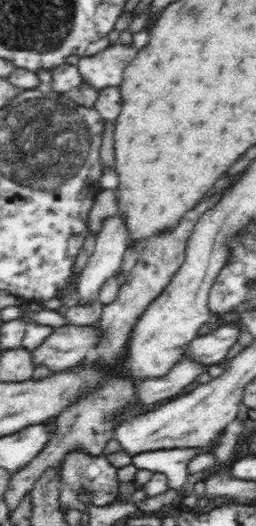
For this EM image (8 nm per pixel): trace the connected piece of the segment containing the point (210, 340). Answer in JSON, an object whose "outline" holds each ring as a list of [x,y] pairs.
{"outline":[[[220,326],[211,332],[198,335],[187,345],[183,358],[194,360],[204,367],[225,363],[226,353],[238,340],[238,329],[232,326]]]}

